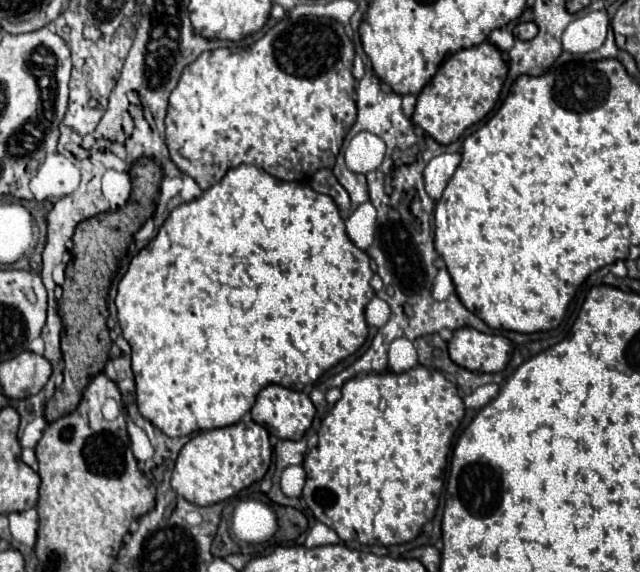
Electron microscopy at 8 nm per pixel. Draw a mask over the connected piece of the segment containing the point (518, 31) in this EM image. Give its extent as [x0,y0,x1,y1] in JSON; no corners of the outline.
[514,22,538,40]

